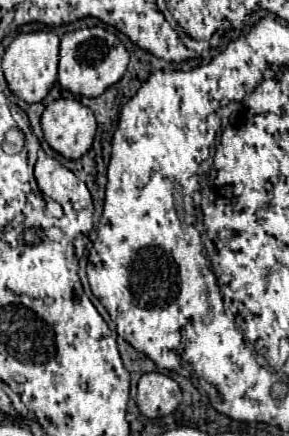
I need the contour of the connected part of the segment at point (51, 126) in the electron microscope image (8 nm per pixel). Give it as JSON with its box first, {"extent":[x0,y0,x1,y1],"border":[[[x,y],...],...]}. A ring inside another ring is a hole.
{"extent":[41,98,97,160],"border":[[[59,98],[45,108],[41,128],[55,152],[63,158],[79,160],[93,146],[97,122],[93,112],[79,100]]]}

